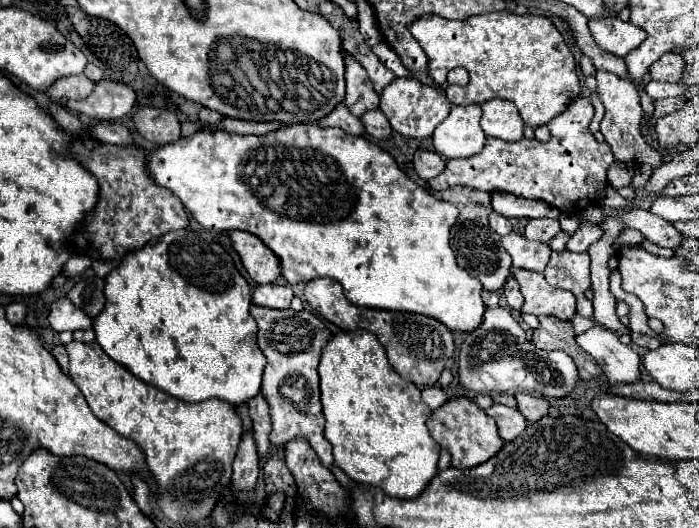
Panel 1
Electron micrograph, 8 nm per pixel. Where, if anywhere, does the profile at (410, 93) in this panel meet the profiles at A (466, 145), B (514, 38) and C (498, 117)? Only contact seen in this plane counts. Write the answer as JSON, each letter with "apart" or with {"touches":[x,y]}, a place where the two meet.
{"A":{"touches":[441,121]},"B":{"touches":[445,94]},"C":"apart"}

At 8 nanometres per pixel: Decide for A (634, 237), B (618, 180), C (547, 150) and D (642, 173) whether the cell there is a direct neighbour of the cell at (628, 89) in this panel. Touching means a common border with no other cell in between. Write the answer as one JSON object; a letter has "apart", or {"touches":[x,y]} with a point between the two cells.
{"A":"apart","B":{"touches":[626,164]},"C":{"touches":[611,150]},"D":{"touches":[645,163]}}

